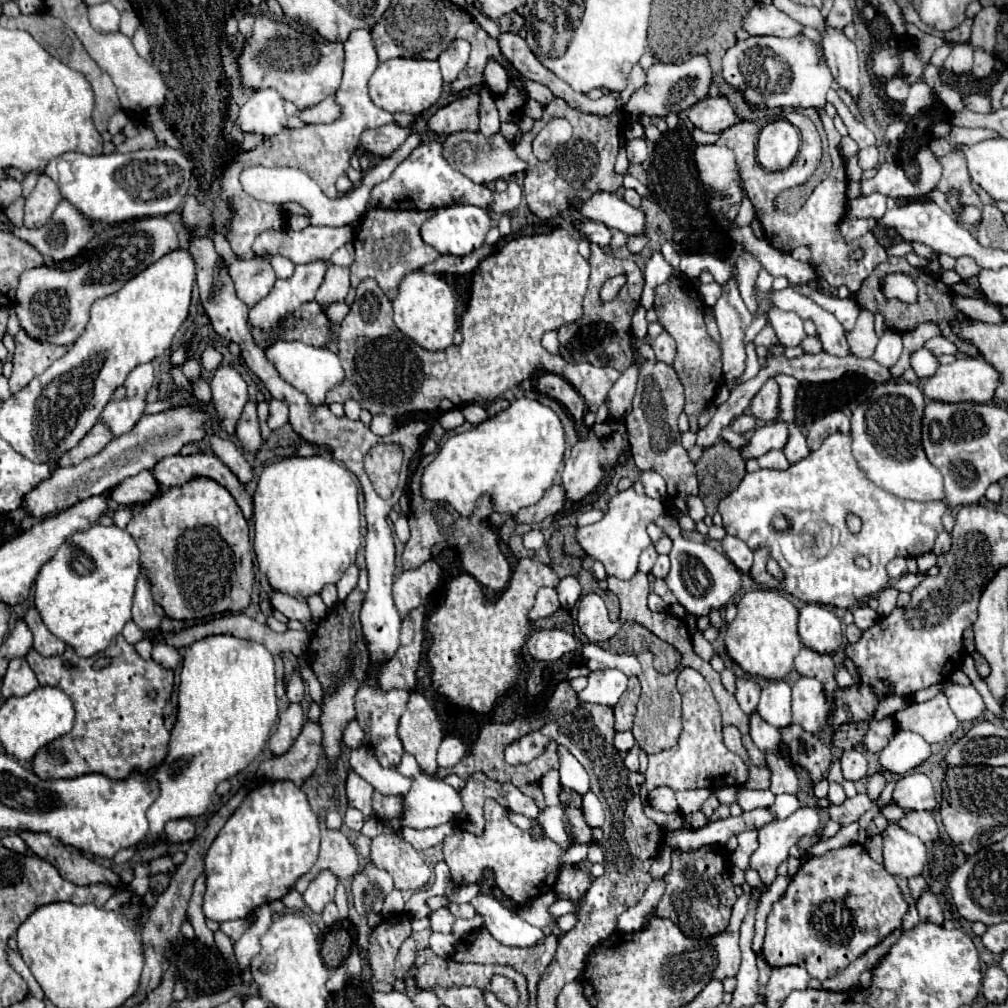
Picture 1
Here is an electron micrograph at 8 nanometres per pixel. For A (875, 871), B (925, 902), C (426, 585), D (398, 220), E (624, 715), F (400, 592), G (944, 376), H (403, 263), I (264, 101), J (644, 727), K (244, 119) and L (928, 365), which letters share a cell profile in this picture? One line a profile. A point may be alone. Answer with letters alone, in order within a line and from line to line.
A
B
C F
D H
E
G
I K
J
L

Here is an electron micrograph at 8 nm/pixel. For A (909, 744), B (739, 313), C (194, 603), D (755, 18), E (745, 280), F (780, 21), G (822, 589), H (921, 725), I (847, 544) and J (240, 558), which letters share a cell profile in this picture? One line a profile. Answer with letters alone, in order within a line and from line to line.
A
B
C J
D F
E
G I
H

